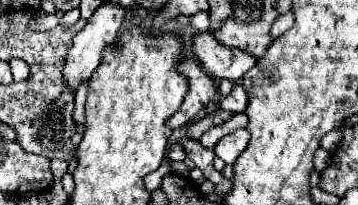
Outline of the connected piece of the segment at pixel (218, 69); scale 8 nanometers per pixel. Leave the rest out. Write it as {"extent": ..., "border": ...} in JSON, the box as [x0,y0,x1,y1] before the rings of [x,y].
{"extent":[191,32,257,82],"border":[[[211,32],[197,34],[193,36],[193,46],[191,52],[203,66],[207,74],[213,78],[227,78],[239,82],[243,74],[255,66],[257,58],[235,48],[227,48],[221,42],[215,40]]]}

